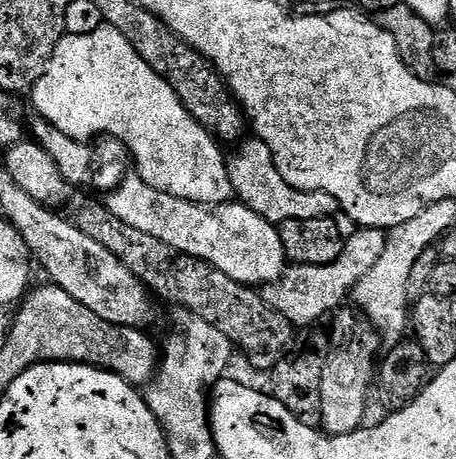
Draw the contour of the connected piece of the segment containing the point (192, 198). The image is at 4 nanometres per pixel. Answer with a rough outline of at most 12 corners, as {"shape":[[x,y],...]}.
{"shape":[[116,29],[61,36],[31,88],[147,185],[234,198],[218,140]]}

